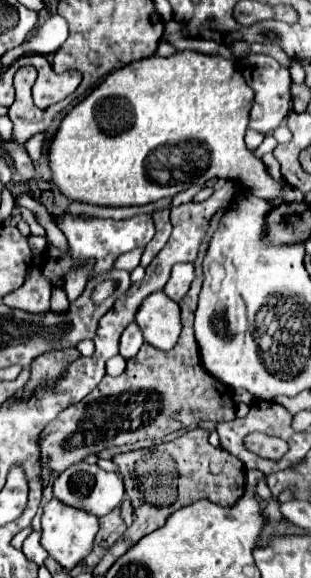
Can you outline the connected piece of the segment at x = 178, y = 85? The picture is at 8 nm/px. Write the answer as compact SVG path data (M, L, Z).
M181 51L171 57L151 55L109 73L99 87L63 117L47 153L51 179L69 201L105 207L153 203L191 185L203 185L213 177L239 181L255 197L273 199L273 205L281 205L283 183L269 177L263 161L243 141L251 105L253 91L237 73L233 61L203 57L195 51Z

